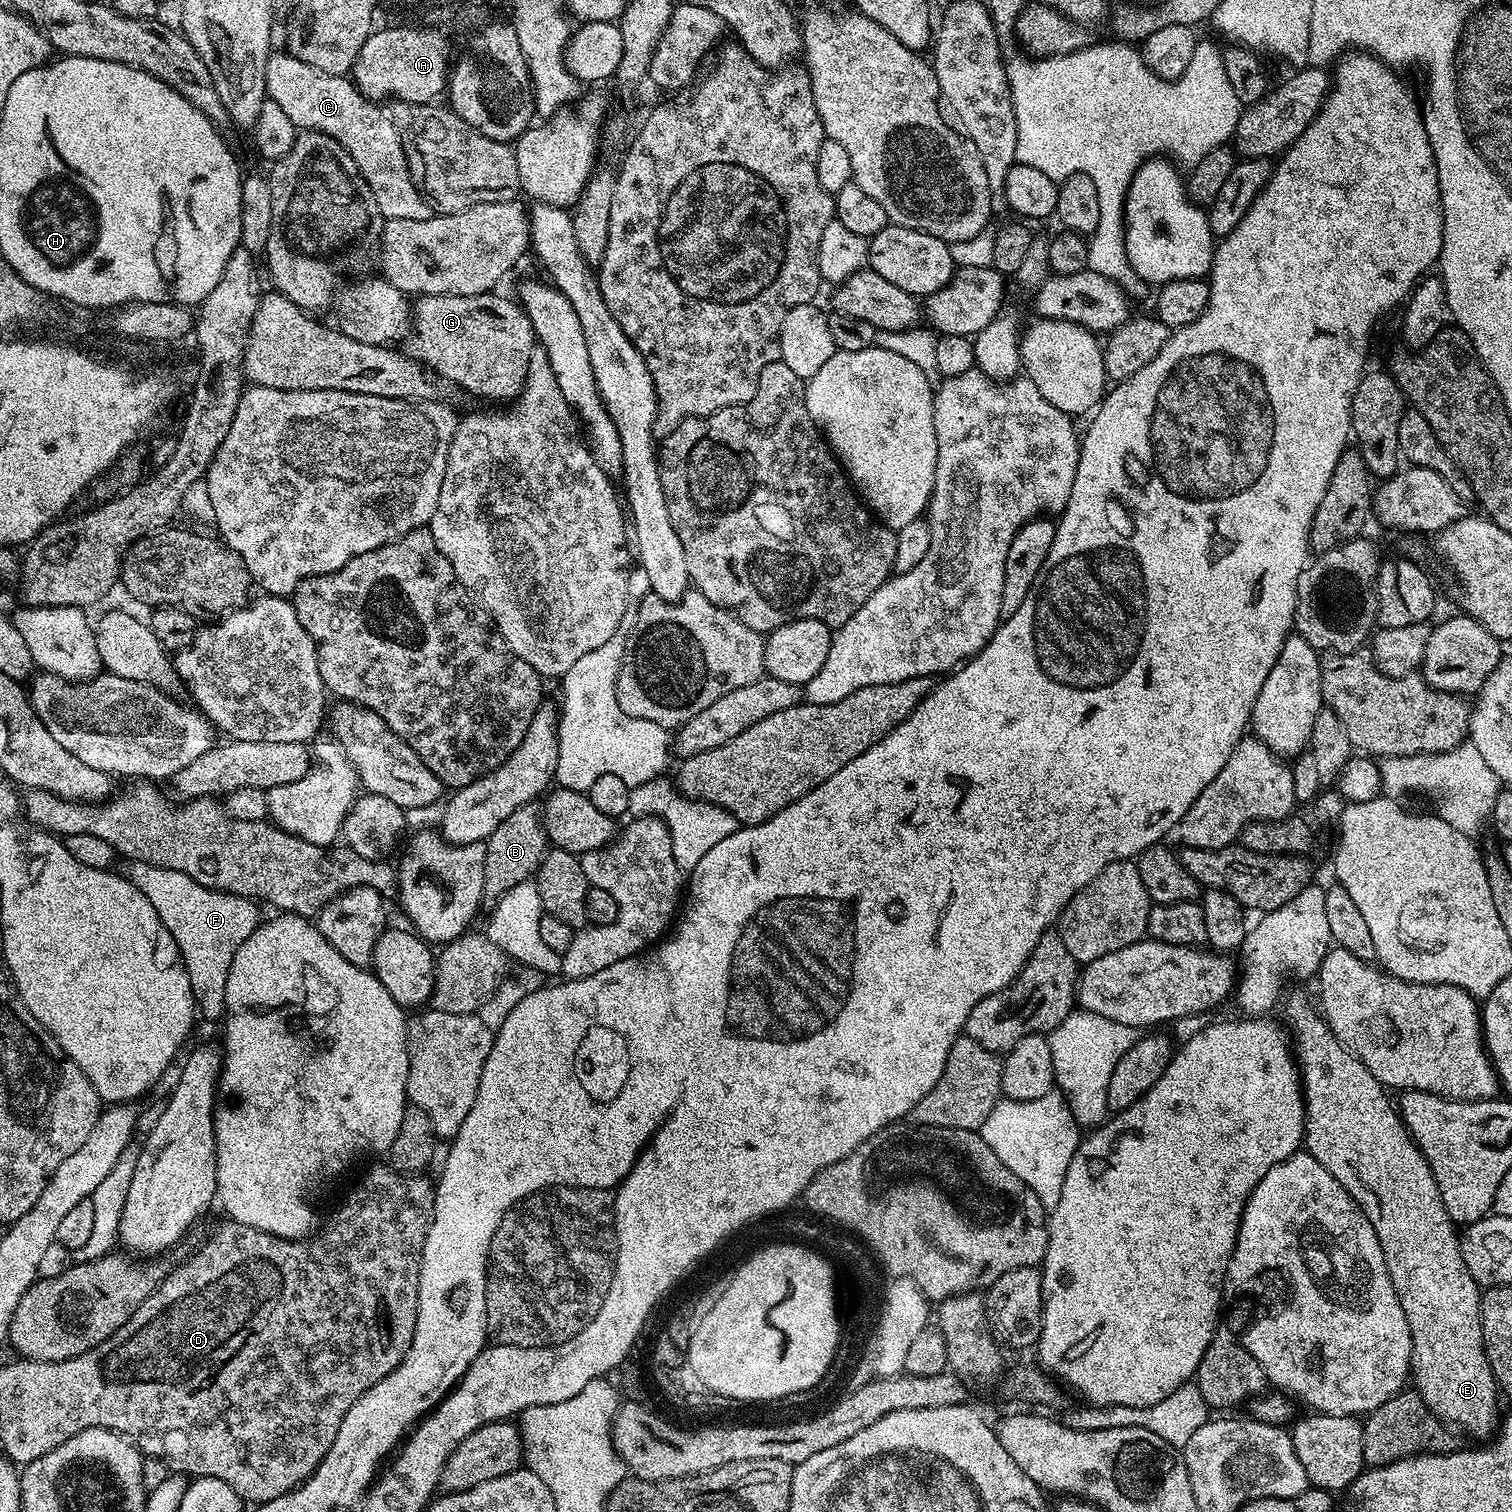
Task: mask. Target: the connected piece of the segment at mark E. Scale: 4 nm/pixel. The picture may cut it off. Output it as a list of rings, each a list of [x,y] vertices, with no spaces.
[[[1304,996],[1290,997],[1284,1004],[1284,1016],[1288,1019],[1287,1027],[1294,1041],[1294,1055],[1304,1089],[1303,1147],[1315,1160],[1322,1162],[1322,1166],[1326,1166],[1334,1178],[1338,1178],[1341,1186],[1358,1202],[1366,1218],[1370,1218],[1374,1234],[1378,1234],[1390,1282],[1394,1282],[1398,1302],[1402,1302],[1402,1310],[1410,1326],[1411,1383],[1416,1383],[1413,1384],[1415,1391],[1419,1392],[1426,1406],[1440,1420],[1455,1426],[1461,1433],[1484,1436],[1480,1438],[1491,1437],[1497,1431],[1502,1411],[1496,1401],[1496,1375],[1486,1358],[1482,1338],[1482,1288],[1474,1282],[1470,1270],[1466,1270],[1466,1262],[1462,1262],[1458,1228],[1446,1214],[1446,1206],[1442,1206],[1438,1182],[1434,1182],[1426,1158],[1400,1119],[1397,1105],[1388,1101],[1389,1093],[1384,1085],[1374,1078],[1374,1074],[1370,1074],[1370,1070],[1366,1070],[1366,1066],[1353,1052],[1341,1046],[1323,1015],[1314,1007],[1313,1001],[1311,1004]]]

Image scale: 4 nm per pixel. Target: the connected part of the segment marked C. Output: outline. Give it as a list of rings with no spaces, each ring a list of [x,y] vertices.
[[[276,50],[266,66],[265,90],[267,99],[282,106],[297,130],[321,132],[347,150],[370,186],[370,194],[374,194],[374,202],[378,202],[380,216],[385,221],[398,218],[425,220],[433,216],[432,208],[412,181],[402,138],[391,115],[385,109],[383,112],[379,103],[367,100],[348,76],[326,74],[289,56],[287,51]]]

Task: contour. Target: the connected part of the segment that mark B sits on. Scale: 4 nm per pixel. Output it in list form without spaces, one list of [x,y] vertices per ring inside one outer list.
[[[535,803],[522,806],[494,830],[486,841],[484,853],[484,900],[495,902],[502,898],[506,890],[518,886],[522,882],[532,880],[536,871],[540,869],[540,863],[544,853],[549,851],[550,841],[548,833],[544,831],[542,812]]]

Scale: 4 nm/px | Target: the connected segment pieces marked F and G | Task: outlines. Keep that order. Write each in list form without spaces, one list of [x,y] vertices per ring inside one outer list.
[[[137,860],[127,866],[128,880],[138,886],[146,898],[150,898],[150,906],[158,910],[162,926],[174,938],[182,954],[199,1013],[208,1020],[219,1021],[224,1014],[224,991],[232,959],[242,942],[246,942],[246,938],[260,927],[262,915],[256,909],[259,907],[249,897],[216,892],[202,886],[185,872],[166,870],[162,866],[150,866]]]
[[[496,295],[419,297],[410,316],[407,351],[441,381],[449,380],[472,396],[508,402],[524,388],[530,350],[538,341],[523,307]]]

